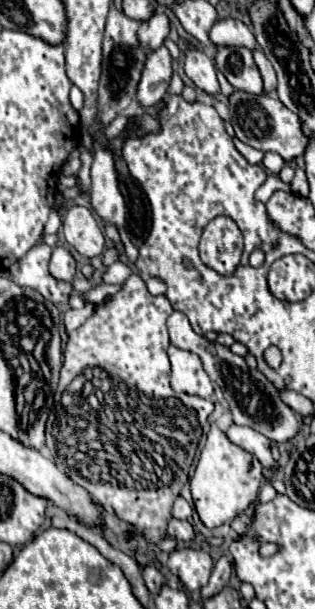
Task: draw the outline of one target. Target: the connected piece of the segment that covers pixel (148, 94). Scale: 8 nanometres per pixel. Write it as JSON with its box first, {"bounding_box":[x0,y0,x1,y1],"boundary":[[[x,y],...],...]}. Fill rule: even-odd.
{"bounding_box":[138,45,172,107],"boundary":[[[162,45],[146,59],[142,79],[138,85],[138,103],[142,107],[156,107],[168,93],[172,77],[172,55]]]}

